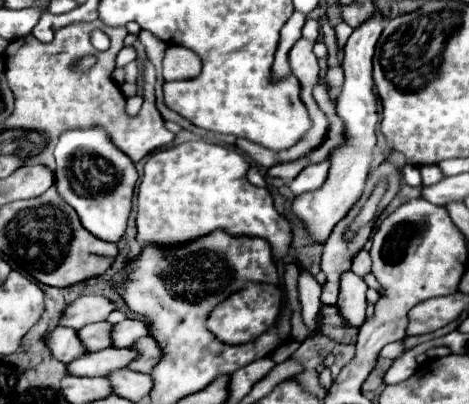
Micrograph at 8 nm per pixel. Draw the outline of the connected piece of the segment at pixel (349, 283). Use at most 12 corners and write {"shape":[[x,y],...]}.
{"shape":[[352,272],[340,280],[344,328],[366,320],[366,282]]}

